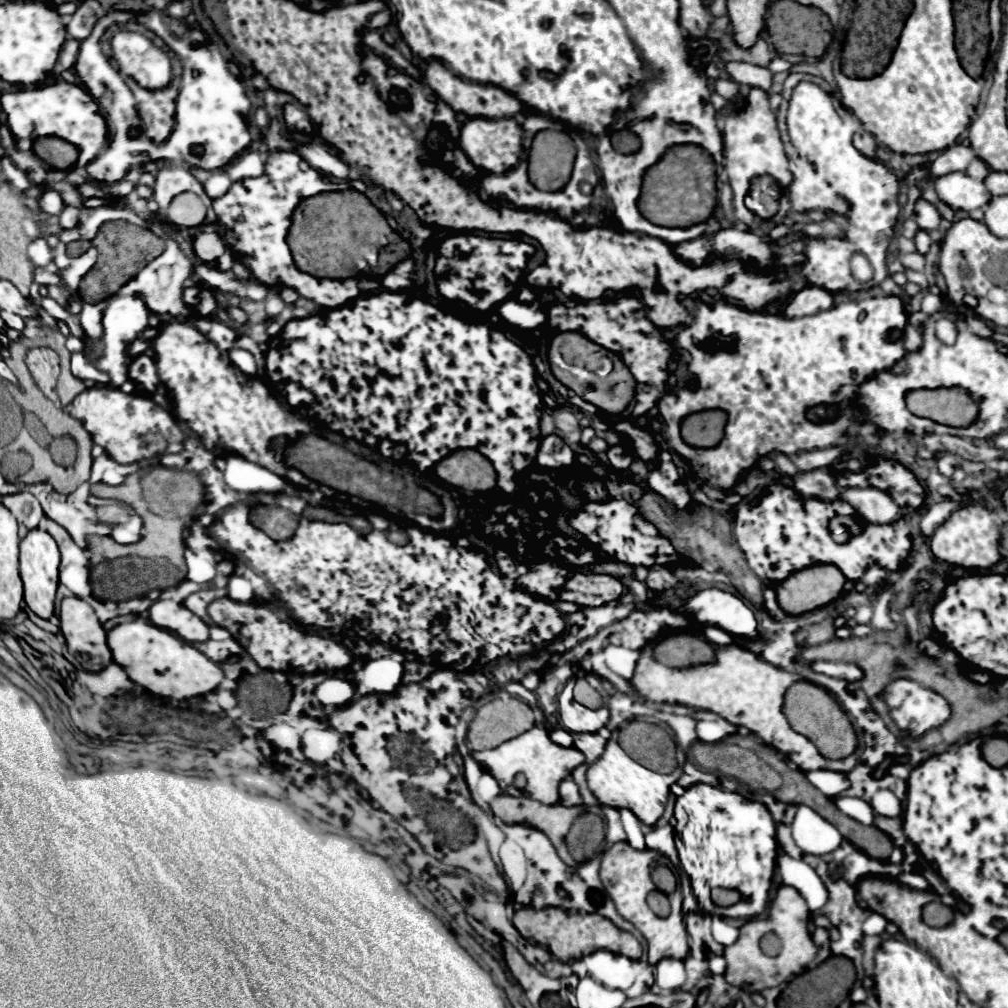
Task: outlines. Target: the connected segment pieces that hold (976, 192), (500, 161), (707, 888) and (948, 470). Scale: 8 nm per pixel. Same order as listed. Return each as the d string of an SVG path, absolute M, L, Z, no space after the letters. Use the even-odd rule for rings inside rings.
M951 172L947 176L941 176L935 180L935 188L939 194L939 200L943 200L953 210L975 210L985 206L993 196L983 186L983 182L975 180L973 176L965 172Z
M477 118L463 124L459 136L459 147L477 168L491 174L503 174L509 168L513 168L519 160L521 136L523 136L521 126L513 118L501 118L501 120Z
M695 784L685 790L683 796L675 802L675 846L679 852L679 862L687 876L691 878L691 888L697 898L697 904L703 912L711 916L729 916L729 918L753 918L759 916L769 900L769 888L771 878L775 872L775 854L777 854L777 842L775 842L775 822L771 822L769 810L747 796L741 796L739 792L727 792L717 786L709 784ZM711 888L733 888L741 892L741 896L747 900L745 904L737 902L735 906L721 908L711 902Z
M945 452L945 454L937 456L937 468L939 468L939 472L941 472L943 476L947 476L947 478L949 478L949 476L953 474L955 466L957 466L957 456L955 456L955 454Z

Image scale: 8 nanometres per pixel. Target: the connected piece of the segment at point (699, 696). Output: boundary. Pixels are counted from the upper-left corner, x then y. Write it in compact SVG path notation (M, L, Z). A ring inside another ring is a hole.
M731 644L727 646L713 645L715 662L697 664L691 668L669 668L655 660L651 645L641 650L637 660L633 678L629 680L631 686L651 702L669 702L669 704L683 704L697 710L711 710L725 718L735 726L745 726L753 734L757 734L765 744L775 746L783 752L789 760L793 760L801 770L835 770L835 772L849 772L857 764L857 756L851 754L843 760L829 760L819 754L819 750L801 734L797 734L787 718L781 712L783 694L787 686L801 680L799 674L791 674L779 670L767 662L763 662L757 654Z

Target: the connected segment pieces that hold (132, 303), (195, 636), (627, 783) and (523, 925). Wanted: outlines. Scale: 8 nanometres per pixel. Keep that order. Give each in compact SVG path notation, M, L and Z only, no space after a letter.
M111 296L109 298L109 306L103 312L103 358L99 358L97 366L99 370L107 372L111 376L113 386L121 386L127 380L127 350L133 344L135 338L139 338L139 334L149 326L149 310L147 306L143 306L143 300L139 296Z
M155 600L149 608L149 618L155 626L177 634L185 642L209 640L209 626L173 600Z
M615 734L607 742L605 752L599 756L599 760L593 762L587 770L589 788L599 800L599 804L611 806L611 808L627 808L647 826L653 826L661 818L667 796L669 796L669 786L677 782L679 776L681 776L681 768L673 770L671 774L657 774L657 772L643 768L641 764L637 764L623 752L623 748L617 744Z
M525 906L515 912L513 924L523 938L545 946L561 962L577 960L577 958L583 958L583 956L597 952L597 950L609 950L609 952L623 954L633 960L637 960L643 954L641 944L631 934L627 934L625 930L619 930L611 920L607 920L599 914L587 914L587 912L569 914L567 910L561 910L561 908L537 910L537 908Z

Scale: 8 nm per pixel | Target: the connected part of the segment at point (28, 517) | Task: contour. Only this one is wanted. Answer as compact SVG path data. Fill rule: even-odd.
M19 492L19 494L11 494L11 496L3 496L3 506L9 508L13 512L13 516L17 518L17 522L19 522L19 536L21 538L29 530L37 528L39 520L43 518L41 504L29 492Z

